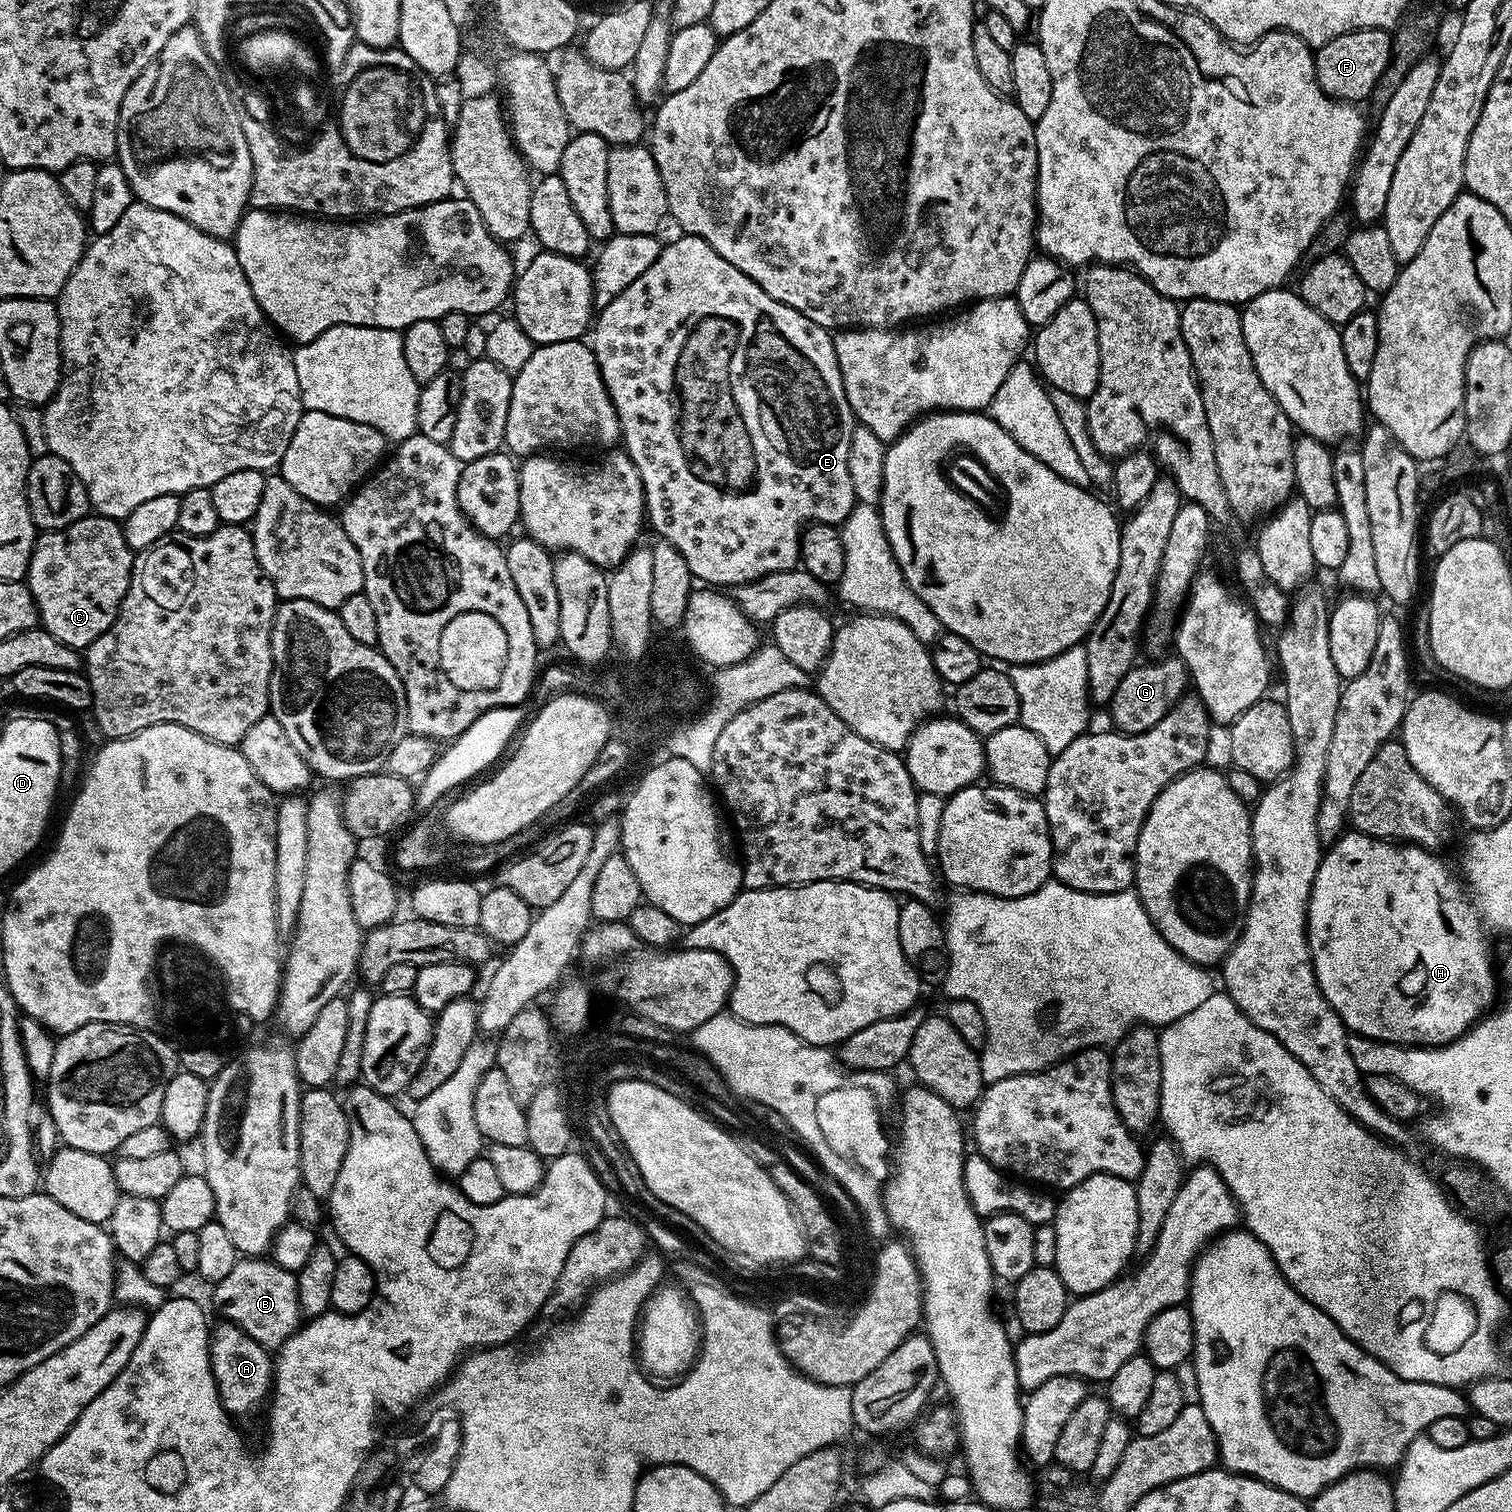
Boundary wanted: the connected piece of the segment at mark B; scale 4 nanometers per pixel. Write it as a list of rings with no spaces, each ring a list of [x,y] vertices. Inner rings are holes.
[[[242,1258],[230,1270],[227,1278],[222,1278],[212,1289],[212,1304],[221,1313],[223,1319],[237,1324],[254,1342],[258,1342],[262,1347],[269,1350],[278,1350],[284,1343],[295,1334],[297,1328],[302,1323],[300,1307],[298,1306],[298,1282],[296,1273],[290,1270],[282,1270],[270,1258]]]

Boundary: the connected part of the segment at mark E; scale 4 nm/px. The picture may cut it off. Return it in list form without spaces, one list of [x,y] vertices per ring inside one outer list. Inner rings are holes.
[[[680,234],[677,237],[677,240],[672,240],[669,244],[667,241],[661,247],[658,254],[658,262],[654,262],[654,266],[650,266],[650,270],[646,270],[646,274],[641,274],[635,282],[630,282],[630,286],[626,286],[626,290],[622,290],[622,294],[618,294],[618,298],[614,298],[614,302],[610,302],[610,306],[599,309],[598,315],[594,320],[594,327],[590,332],[590,337],[592,336],[590,347],[593,354],[596,355],[596,361],[602,374],[602,382],[606,386],[606,390],[614,402],[614,410],[618,414],[620,440],[622,441],[623,451],[628,453],[629,458],[634,462],[634,466],[638,466],[638,474],[642,478],[644,511],[650,528],[657,532],[655,535],[659,539],[670,542],[672,546],[677,547],[678,552],[682,554],[682,558],[686,558],[686,566],[690,566],[693,577],[697,581],[704,580],[700,582],[708,586],[724,586],[720,584],[739,586],[754,582],[766,574],[778,574],[782,570],[790,570],[797,567],[800,564],[800,536],[804,533],[805,528],[810,524],[843,525],[844,520],[850,514],[850,510],[858,503],[854,494],[854,482],[850,482],[850,434],[854,427],[854,417],[850,402],[846,398],[846,390],[842,382],[838,358],[832,345],[834,339],[833,333],[827,328],[810,322],[810,318],[798,314],[798,310],[794,310],[790,306],[770,298],[770,294],[766,294],[766,290],[762,290],[762,286],[758,286],[758,282],[754,282],[746,274],[742,274],[742,270],[730,266],[730,262],[726,262],[726,258],[722,258],[722,254],[714,251],[702,238],[687,234]]]

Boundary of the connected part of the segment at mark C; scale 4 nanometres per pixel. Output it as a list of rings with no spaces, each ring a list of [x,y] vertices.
[[[89,514],[65,528],[41,531],[32,548],[26,577],[28,589],[36,603],[39,623],[54,634],[58,642],[77,650],[87,650],[99,636],[110,630],[132,581],[133,559],[134,553],[126,542],[121,521],[111,520],[108,516]]]

